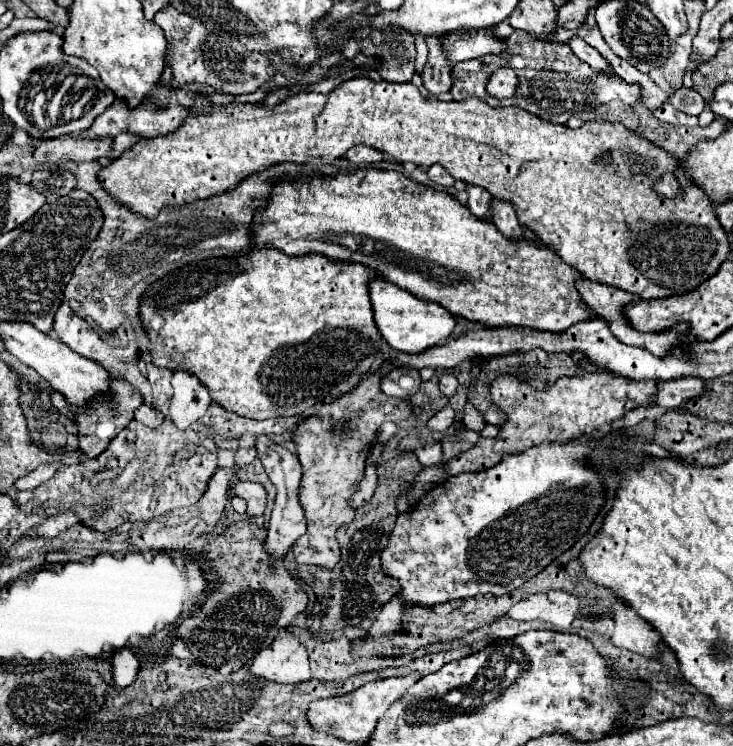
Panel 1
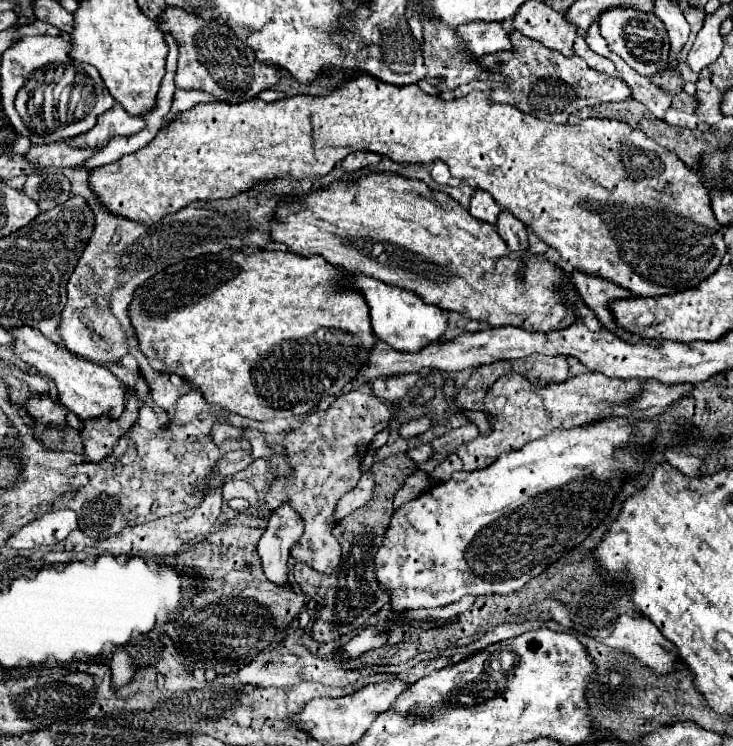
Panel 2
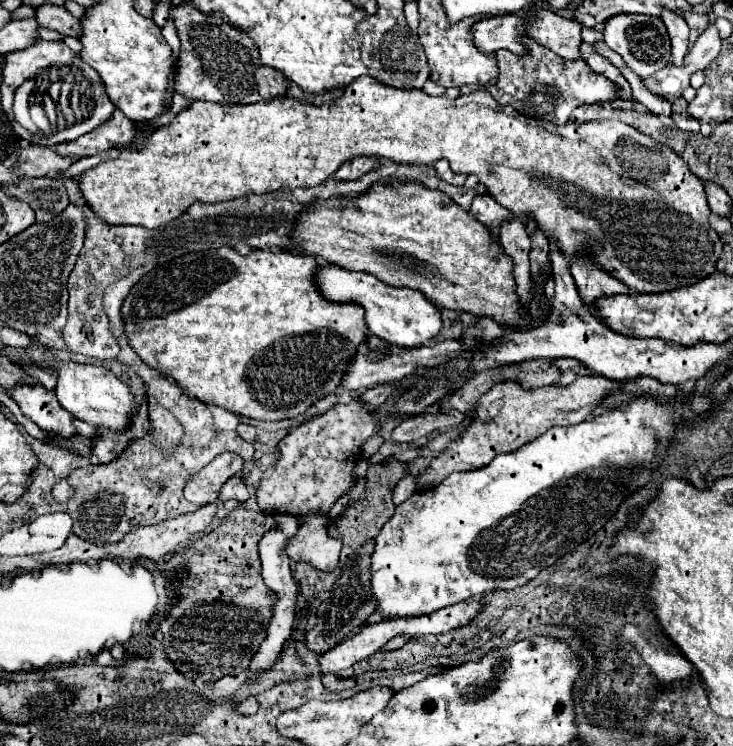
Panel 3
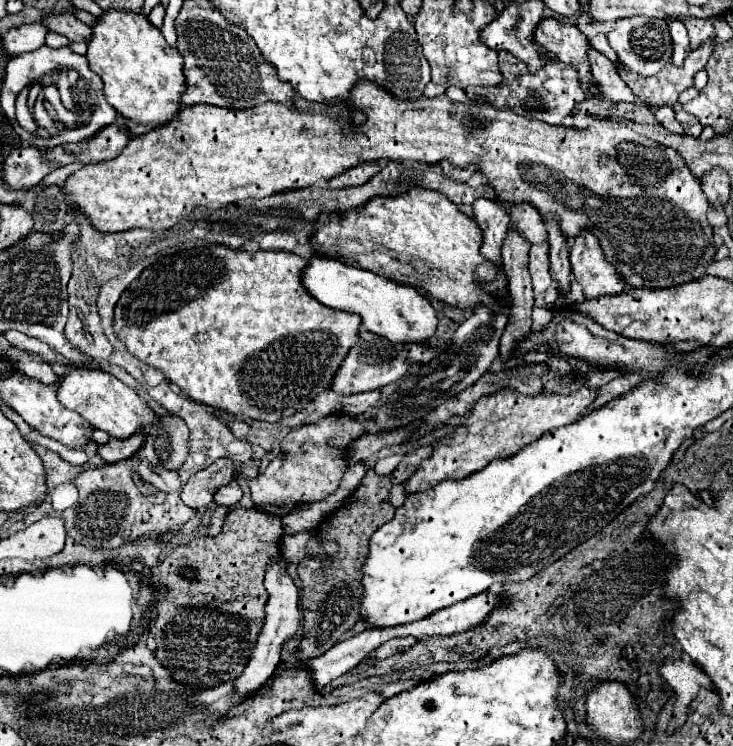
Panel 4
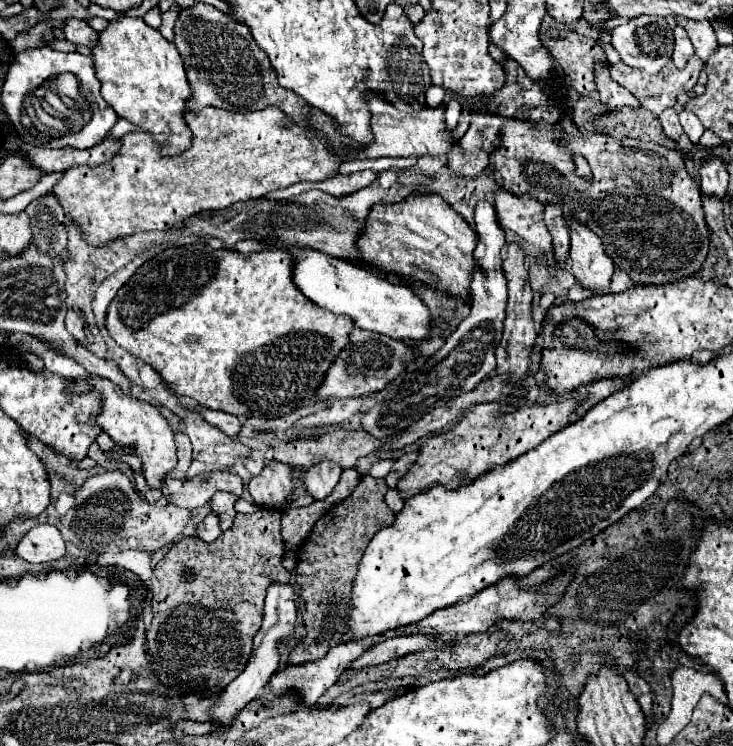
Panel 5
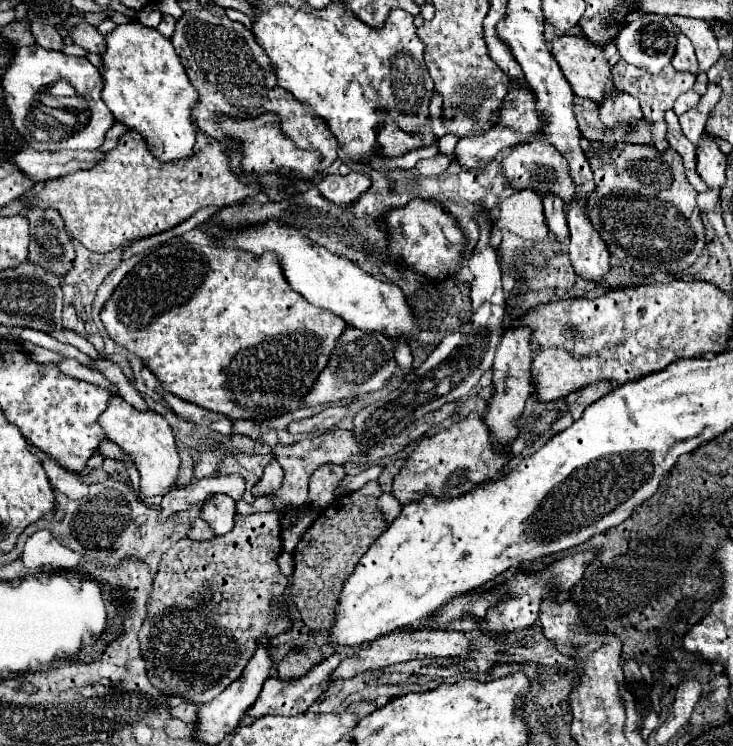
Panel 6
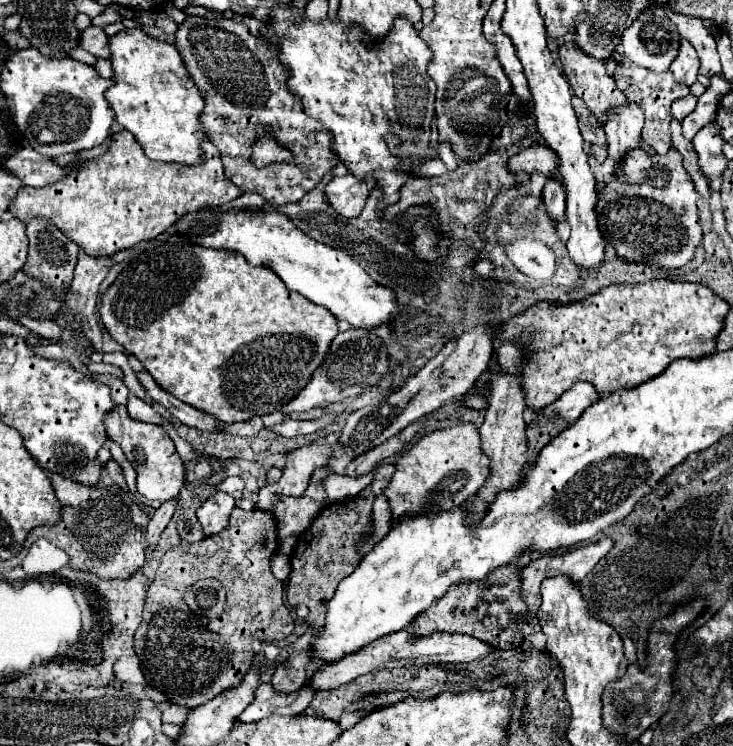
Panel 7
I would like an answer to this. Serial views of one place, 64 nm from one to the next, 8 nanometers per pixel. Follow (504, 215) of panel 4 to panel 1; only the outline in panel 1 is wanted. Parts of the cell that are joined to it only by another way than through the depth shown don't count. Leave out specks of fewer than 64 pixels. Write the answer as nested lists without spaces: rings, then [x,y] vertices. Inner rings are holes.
[[[466,184],[466,192],[468,192],[468,208],[474,216],[478,218],[486,218],[490,216],[490,200],[492,200],[492,194],[476,184]]]

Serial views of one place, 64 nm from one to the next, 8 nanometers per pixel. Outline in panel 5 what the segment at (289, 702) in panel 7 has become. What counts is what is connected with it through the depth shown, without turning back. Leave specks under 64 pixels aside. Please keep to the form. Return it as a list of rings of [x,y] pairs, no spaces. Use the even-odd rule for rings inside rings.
[[[376,634],[376,636],[368,636],[368,638],[360,638],[360,640],[350,640],[350,642],[342,642],[334,648],[328,650],[328,654],[316,662],[306,662],[302,666],[286,666],[284,670],[276,672],[272,678],[270,678],[270,686],[272,686],[272,692],[278,694],[278,692],[284,692],[284,690],[296,690],[300,692],[302,700],[306,706],[312,706],[316,704],[316,700],[342,676],[342,672],[346,672],[350,668],[350,664],[362,654],[366,652],[370,646],[374,646],[376,642],[382,642],[386,638],[390,638],[392,634]]]

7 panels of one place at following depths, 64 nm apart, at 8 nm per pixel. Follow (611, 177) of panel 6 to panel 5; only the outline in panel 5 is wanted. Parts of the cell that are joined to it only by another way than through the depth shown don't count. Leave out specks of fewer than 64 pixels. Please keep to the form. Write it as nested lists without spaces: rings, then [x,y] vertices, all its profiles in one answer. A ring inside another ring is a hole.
[[[502,118],[500,138],[500,146],[490,152],[488,160],[488,172],[492,172],[498,182],[502,182],[500,186],[516,196],[530,194],[544,206],[560,204],[566,224],[570,226],[570,220],[578,220],[586,224],[596,236],[600,236],[606,254],[632,278],[632,282],[642,286],[670,284],[690,278],[702,268],[710,250],[710,228],[704,218],[702,190],[688,174],[684,156],[678,156],[678,150],[638,138],[630,138],[628,144],[628,136],[614,138],[612,134],[604,132],[576,136],[564,134],[560,140],[556,140],[556,128],[516,118]],[[574,154],[580,154],[588,160],[592,168],[592,180],[580,178],[576,174]]]

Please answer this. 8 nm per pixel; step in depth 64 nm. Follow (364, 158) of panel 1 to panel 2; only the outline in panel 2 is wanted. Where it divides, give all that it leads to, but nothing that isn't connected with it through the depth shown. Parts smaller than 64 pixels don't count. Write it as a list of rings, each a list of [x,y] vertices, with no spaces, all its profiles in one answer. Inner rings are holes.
[[[352,152],[352,154],[348,154],[342,160],[342,168],[346,172],[352,172],[352,170],[358,170],[358,168],[364,168],[364,166],[370,166],[370,164],[378,164],[380,160],[382,160],[380,154],[372,154],[372,152]]]

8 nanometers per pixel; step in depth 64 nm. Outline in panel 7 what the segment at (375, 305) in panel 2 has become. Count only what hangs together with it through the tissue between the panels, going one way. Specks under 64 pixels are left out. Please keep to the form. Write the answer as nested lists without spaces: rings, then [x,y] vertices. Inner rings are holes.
[[[198,210],[186,214],[180,222],[176,222],[176,232],[186,234],[190,242],[210,248],[228,248],[242,252],[252,266],[266,264],[270,266],[282,282],[300,292],[310,302],[324,306],[338,320],[348,322],[352,328],[378,328],[390,326],[392,318],[398,314],[396,292],[374,282],[348,254],[342,250],[334,250],[308,238],[302,230],[298,230],[284,214],[248,214],[242,210],[226,210],[226,212],[210,212]]]

